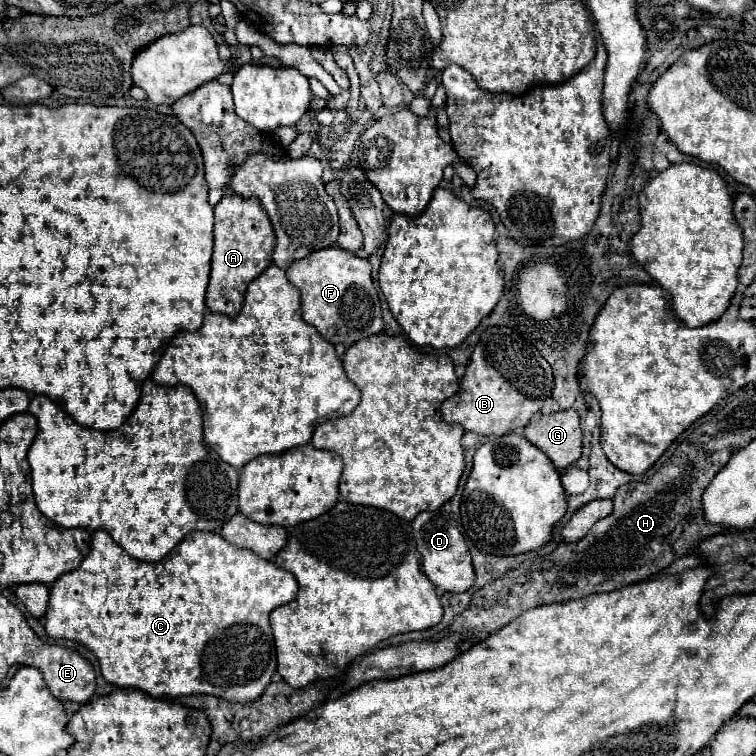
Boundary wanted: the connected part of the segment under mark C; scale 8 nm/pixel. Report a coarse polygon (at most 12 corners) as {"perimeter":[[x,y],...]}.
{"perimeter":[[105,531],[45,631],[153,697],[255,701],[293,573],[219,533]]}

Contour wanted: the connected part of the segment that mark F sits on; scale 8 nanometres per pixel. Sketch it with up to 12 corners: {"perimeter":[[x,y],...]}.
{"perimeter":[[325,247],[287,267],[329,343],[403,333],[369,259]]}

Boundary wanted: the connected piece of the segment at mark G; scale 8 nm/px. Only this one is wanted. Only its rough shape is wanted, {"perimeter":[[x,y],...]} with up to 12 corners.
{"perimeter":[[575,409],[541,415],[523,433],[557,471],[581,457]]}

